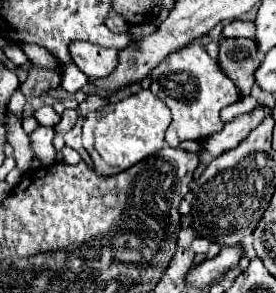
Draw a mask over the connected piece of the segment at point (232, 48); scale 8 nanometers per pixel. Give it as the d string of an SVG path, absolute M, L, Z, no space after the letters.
M224 38L220 42L218 64L222 72L238 86L242 96L248 96L254 86L254 72L260 66L260 56L250 38Z

